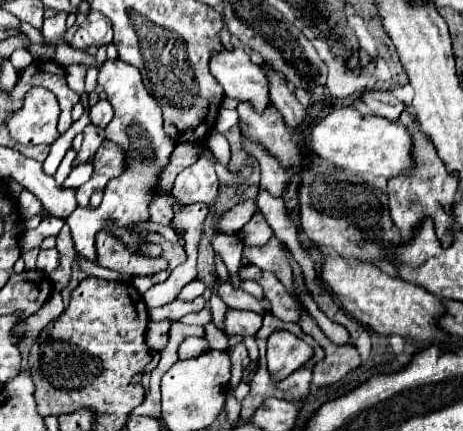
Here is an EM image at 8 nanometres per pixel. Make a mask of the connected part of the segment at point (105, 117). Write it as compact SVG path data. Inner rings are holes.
M99 99L91 107L89 113L91 113L91 123L97 125L97 127L101 127L101 129L105 129L107 123L113 119L113 107L111 107L111 103L107 99Z

